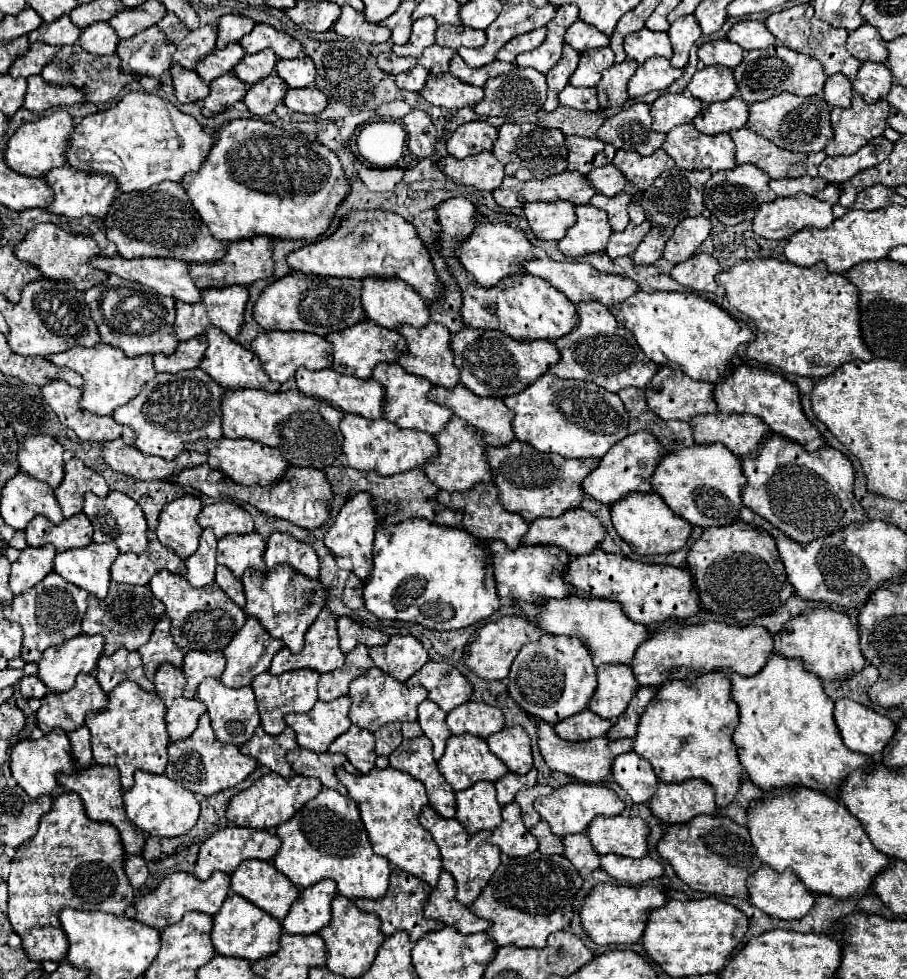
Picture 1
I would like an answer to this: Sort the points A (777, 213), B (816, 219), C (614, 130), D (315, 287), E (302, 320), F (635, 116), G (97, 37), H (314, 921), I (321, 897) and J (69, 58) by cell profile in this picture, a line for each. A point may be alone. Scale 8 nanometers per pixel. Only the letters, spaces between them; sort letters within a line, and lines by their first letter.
A B
C F
D E
G
H I
J

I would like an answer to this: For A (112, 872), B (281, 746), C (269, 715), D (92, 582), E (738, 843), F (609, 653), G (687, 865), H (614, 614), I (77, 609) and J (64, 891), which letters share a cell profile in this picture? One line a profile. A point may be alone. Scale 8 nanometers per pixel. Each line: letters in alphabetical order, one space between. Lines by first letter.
A J
B
C
D
E G
F H
I

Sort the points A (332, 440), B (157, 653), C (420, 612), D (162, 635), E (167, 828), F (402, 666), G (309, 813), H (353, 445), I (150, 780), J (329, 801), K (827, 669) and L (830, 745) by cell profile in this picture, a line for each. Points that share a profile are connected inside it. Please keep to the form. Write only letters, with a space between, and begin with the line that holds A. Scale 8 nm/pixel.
A
B D
C
E I
F
G J
H
K
L

